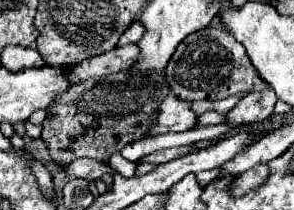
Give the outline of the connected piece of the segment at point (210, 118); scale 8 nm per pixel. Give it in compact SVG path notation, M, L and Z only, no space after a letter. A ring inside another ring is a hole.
M205 112L199 116L199 124L197 126L207 126L207 124L221 124L224 123L226 114L219 114L219 112Z

